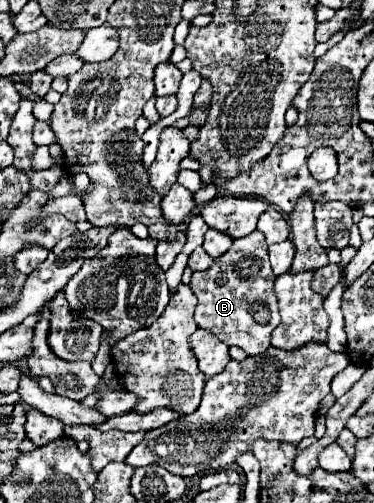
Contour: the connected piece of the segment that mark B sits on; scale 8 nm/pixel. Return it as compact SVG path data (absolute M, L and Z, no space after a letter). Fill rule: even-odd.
M261 231L235 239L231 249L213 261L211 269L197 271L191 277L191 291L199 299L195 323L211 331L227 345L241 347L247 355L261 355L271 345L271 333L279 325L277 297L273 291L275 275L269 265L267 241Z

